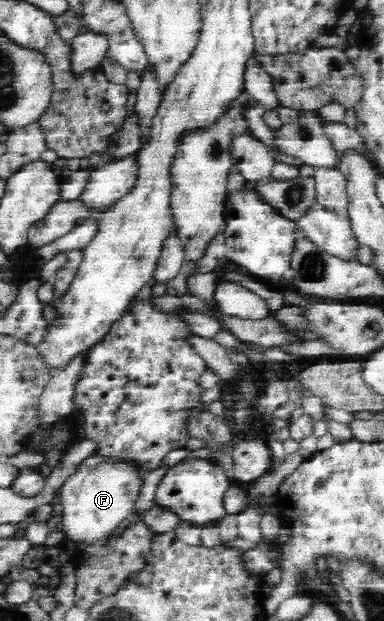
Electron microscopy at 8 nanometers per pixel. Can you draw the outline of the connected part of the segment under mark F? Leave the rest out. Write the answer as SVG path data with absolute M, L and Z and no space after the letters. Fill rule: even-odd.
M88 456L87 460L80 464L76 472L66 480L59 490L61 501L61 530L74 545L88 546L94 542L100 542L109 538L118 528L118 524L130 514L141 490L145 475L138 472L132 465L120 463L106 463L100 459Z

